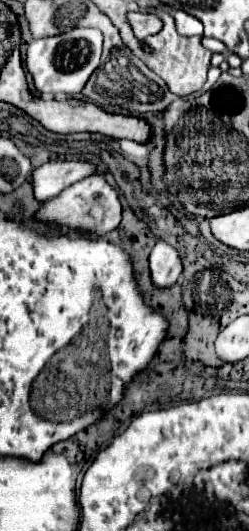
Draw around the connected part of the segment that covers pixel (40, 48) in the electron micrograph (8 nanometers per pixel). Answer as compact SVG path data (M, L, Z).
M73 29L55 37L35 39L27 47L25 67L33 77L35 89L40 98L66 100L69 96L79 94L91 73L99 67L103 35L99 29Z

